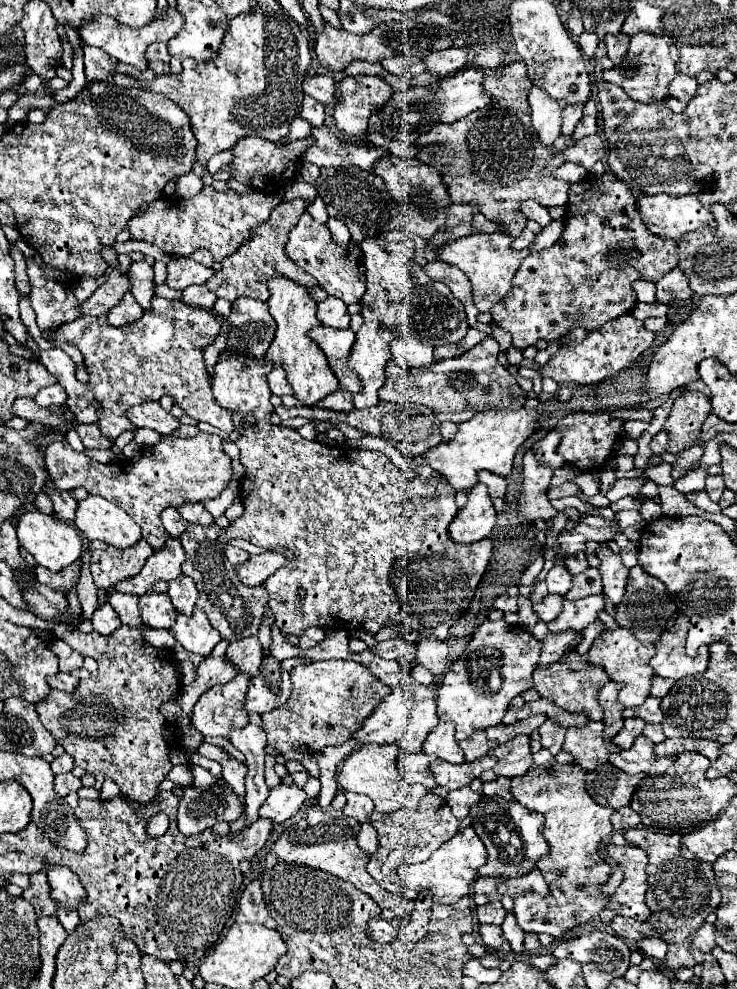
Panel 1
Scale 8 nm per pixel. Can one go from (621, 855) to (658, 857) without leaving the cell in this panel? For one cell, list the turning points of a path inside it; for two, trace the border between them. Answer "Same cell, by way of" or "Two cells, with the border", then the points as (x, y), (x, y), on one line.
Two cells, with the border (650, 912), (646, 903), (648, 884), (645, 872), (646, 865), (649, 863), (649, 855), (644, 850), (641, 850), (641, 848), (630, 845)

